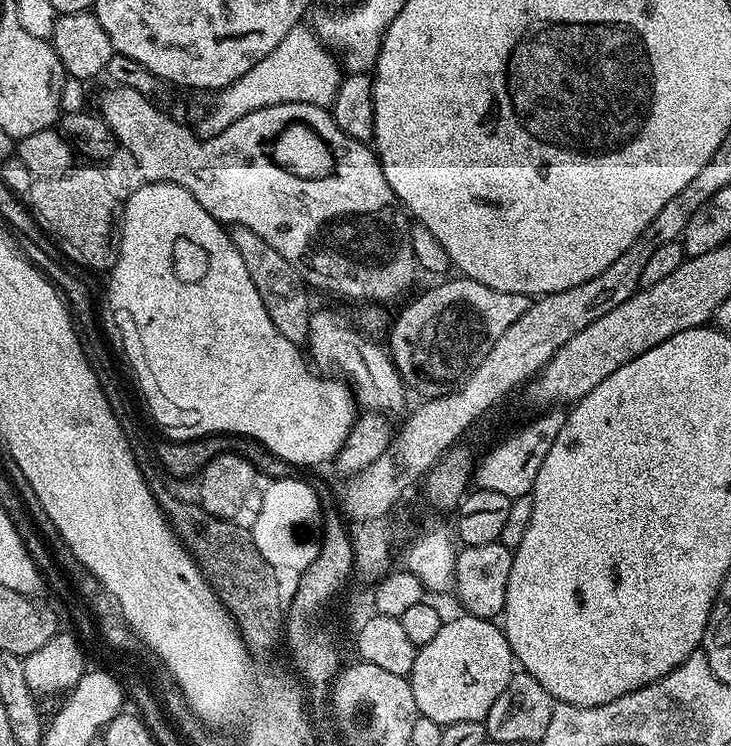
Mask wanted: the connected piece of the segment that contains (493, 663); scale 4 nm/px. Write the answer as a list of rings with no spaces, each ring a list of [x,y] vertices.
[[[460,614],[457,620],[445,619],[435,638],[426,642],[426,646],[422,646],[414,658],[410,683],[417,713],[426,718],[434,718],[434,722],[442,726],[450,722],[487,721],[490,706],[494,706],[498,694],[506,690],[513,671],[514,657],[499,623],[467,614]]]

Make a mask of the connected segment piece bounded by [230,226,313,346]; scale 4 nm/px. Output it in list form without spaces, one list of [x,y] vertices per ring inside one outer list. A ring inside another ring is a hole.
[[[236,226],[231,229],[230,235],[238,254],[242,254],[244,272],[250,274],[250,278],[254,278],[254,286],[258,286],[258,298],[262,298],[262,306],[266,306],[270,322],[278,326],[278,334],[282,334],[282,338],[290,338],[290,342],[297,346],[303,345],[308,339],[313,314],[313,309],[308,308],[308,285],[298,274],[298,270],[294,270],[294,266],[290,266],[290,262],[286,262],[286,258],[282,258],[282,254],[278,254],[274,246],[269,246],[264,239],[258,238],[254,230]]]

